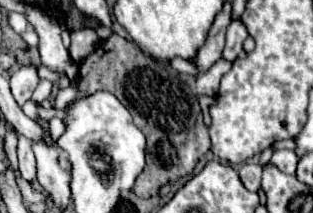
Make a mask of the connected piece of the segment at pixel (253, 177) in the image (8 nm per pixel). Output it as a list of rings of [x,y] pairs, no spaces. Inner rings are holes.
[[[242,165],[238,169],[238,175],[240,175],[240,179],[248,191],[260,189],[260,173],[262,173],[260,165]]]

